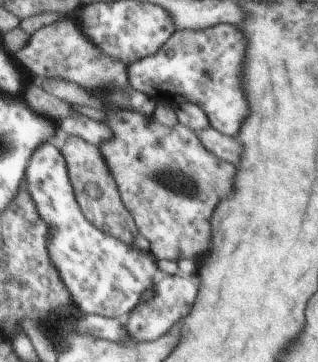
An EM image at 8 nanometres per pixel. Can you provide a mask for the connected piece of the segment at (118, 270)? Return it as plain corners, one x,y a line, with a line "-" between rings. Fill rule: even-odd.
44,141
34,150
25,176
27,191
49,226
49,259
67,286
73,306
86,315
126,318
140,302
143,290
152,287
161,276
152,254
104,234
84,218
74,198
64,158
52,142

